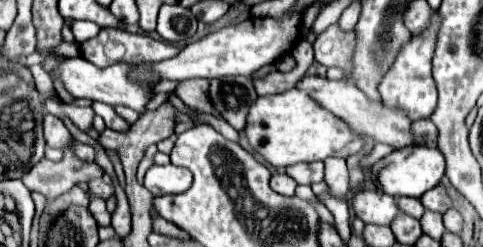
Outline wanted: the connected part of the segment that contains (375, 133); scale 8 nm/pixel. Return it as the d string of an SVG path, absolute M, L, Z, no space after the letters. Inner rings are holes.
M304 76L304 78L300 78L300 82L296 82L296 88L306 90L310 94L310 98L314 98L316 102L320 102L320 106L330 110L338 118L342 118L358 134L368 134L376 142L384 142L394 148L404 148L404 146L414 144L412 134L410 134L410 120L406 118L406 114L402 110L394 110L384 104L372 104L350 80L330 80L330 78L322 78L322 76Z

